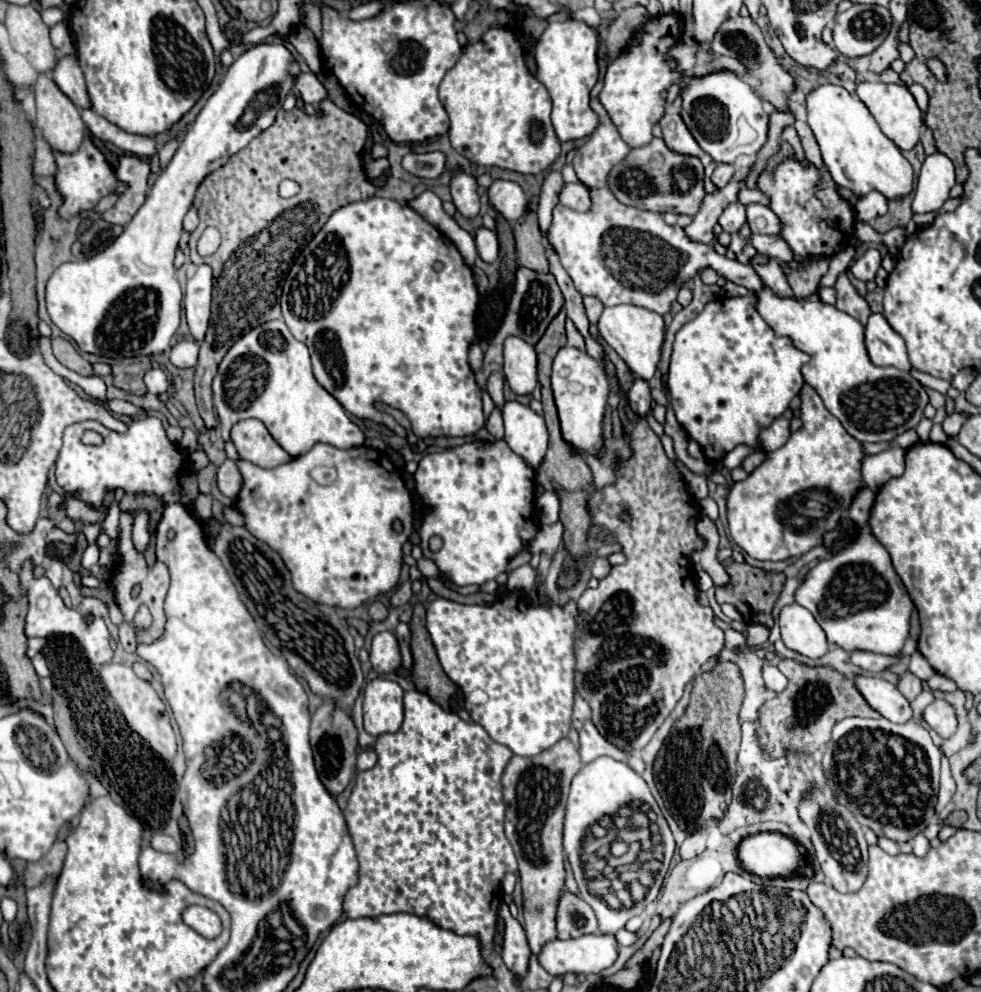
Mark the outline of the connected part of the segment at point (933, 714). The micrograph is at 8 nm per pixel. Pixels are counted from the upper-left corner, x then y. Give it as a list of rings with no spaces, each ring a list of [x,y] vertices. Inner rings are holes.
[[[935,700],[931,706],[927,706],[923,710],[923,718],[943,738],[949,738],[955,732],[955,728],[957,728],[955,712],[945,700]]]

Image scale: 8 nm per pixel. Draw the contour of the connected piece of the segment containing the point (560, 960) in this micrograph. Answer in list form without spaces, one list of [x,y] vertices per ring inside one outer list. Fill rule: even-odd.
[[[595,932],[591,936],[579,936],[579,938],[571,938],[571,940],[553,940],[549,944],[543,946],[543,952],[539,954],[539,962],[541,966],[553,974],[553,976],[563,976],[563,974],[599,974],[601,970],[609,968],[619,956],[619,942],[613,934],[603,934],[603,932]]]

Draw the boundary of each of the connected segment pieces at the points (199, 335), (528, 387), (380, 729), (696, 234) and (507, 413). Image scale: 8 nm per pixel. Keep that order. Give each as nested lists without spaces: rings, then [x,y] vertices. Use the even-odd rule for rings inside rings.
[[[199,266],[197,274],[191,280],[187,280],[187,288],[185,288],[185,296],[183,296],[187,324],[197,342],[203,342],[203,336],[209,326],[211,290],[213,290],[211,268]]]
[[[507,338],[505,340],[505,364],[503,372],[507,378],[509,388],[517,396],[529,396],[537,382],[537,354],[535,348],[529,346],[521,338]]]
[[[375,678],[365,686],[364,728],[371,736],[397,732],[403,722],[403,690],[397,682]]]
[[[745,166],[745,168],[737,168],[735,170],[735,176],[731,178],[731,182],[721,188],[721,190],[715,190],[711,194],[707,194],[701,202],[701,208],[697,212],[697,216],[693,218],[693,222],[685,228],[687,236],[695,242],[705,242],[705,244],[713,244],[713,242],[719,242],[723,246],[729,246],[731,244],[731,236],[729,234],[719,234],[715,236],[713,228],[723,212],[723,208],[727,208],[727,204],[735,204],[739,198],[739,190],[745,188],[745,178],[747,174],[751,172],[751,166]]]
[[[505,402],[503,422],[505,442],[509,448],[523,456],[529,468],[537,470],[543,462],[543,456],[547,454],[547,428],[543,416],[519,402]]]

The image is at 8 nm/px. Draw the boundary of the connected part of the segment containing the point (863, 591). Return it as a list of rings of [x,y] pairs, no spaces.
[[[861,486],[851,502],[849,516],[863,524],[863,532],[853,544],[835,552],[831,558],[817,562],[817,566],[807,572],[805,580],[795,590],[795,602],[815,616],[817,624],[825,630],[829,644],[835,644],[847,652],[863,650],[895,656],[909,638],[913,602],[891,566],[889,552],[865,526],[873,500],[875,492]]]

